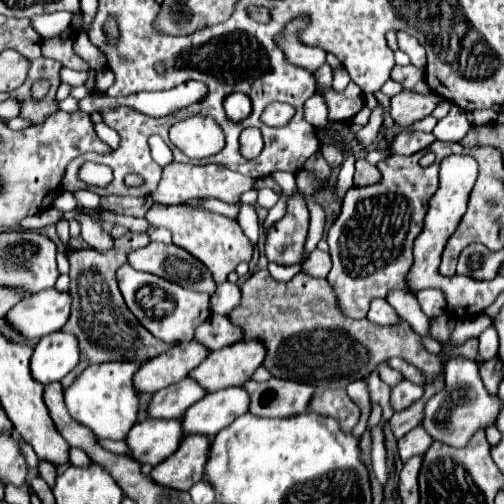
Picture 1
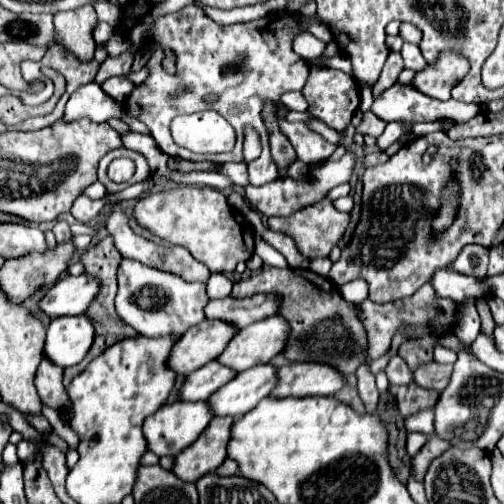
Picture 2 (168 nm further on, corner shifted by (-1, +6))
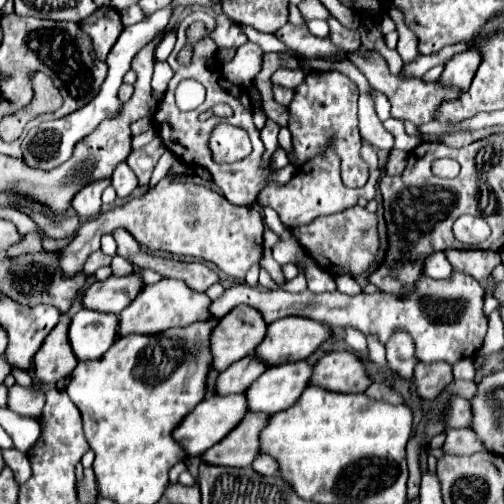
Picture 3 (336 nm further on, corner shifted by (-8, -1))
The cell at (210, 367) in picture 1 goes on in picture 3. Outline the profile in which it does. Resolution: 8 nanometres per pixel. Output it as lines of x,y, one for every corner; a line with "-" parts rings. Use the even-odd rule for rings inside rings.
300,316
280,318
268,326
264,340
256,346
252,356
266,366
298,362
308,358
320,344
328,340
328,336
328,324

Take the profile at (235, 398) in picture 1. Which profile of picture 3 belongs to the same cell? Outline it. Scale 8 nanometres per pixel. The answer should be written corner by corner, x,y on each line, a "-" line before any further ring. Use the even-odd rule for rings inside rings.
306,360
266,368
266,372
244,392
248,410
264,414
286,410
300,398
302,390
308,386
310,374
312,366

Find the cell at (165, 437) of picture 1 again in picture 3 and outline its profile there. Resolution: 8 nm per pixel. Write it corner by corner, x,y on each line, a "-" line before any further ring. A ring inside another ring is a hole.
232,394
232,396
212,396
204,398
184,420
172,430
172,438
184,448
186,456
200,456
204,450
220,442
248,412
244,394

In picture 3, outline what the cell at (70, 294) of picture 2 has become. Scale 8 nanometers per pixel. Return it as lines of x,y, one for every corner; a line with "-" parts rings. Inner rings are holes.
130,274
122,278
110,276
106,280
96,280
84,290
82,306
92,308
96,312
118,314
122,308
126,308
134,300
142,284
144,282
138,274

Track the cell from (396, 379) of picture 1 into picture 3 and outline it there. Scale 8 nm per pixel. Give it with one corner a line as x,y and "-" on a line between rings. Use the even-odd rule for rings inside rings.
454,272
450,280
434,280
422,276
416,284
416,290
408,298
398,298
394,294
384,292
348,296
338,290
326,294
314,294
308,290
292,294
286,290
260,290
250,288
246,284
238,284
228,288
218,300
214,300
210,304
210,312
214,318
222,318
232,308
242,304
260,310
266,324
272,324
284,316
304,316
318,322
326,322
334,330
356,328
364,336
378,336
382,344
390,340
392,332
404,330
412,336
416,344
416,358
422,362
444,360
448,364
454,364
460,358
470,358
474,352
480,350
486,336
486,316
482,312
484,288
472,276
460,272

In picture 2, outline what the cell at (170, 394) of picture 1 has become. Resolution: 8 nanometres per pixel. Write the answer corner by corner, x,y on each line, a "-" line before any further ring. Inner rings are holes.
211,361
187,377
187,381
181,389
181,399
185,399
185,401
209,399
217,389
221,389
225,383
229,383
235,375
237,375
237,371
233,371
231,367
225,367
219,361

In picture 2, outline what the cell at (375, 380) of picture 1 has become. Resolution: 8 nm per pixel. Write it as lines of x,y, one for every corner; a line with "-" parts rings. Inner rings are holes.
415,383
411,385
403,385
403,387
389,387
391,393
397,399
397,407
401,413
405,413
405,419
423,411
423,409
433,409
437,399
439,399
439,391
435,389
423,389

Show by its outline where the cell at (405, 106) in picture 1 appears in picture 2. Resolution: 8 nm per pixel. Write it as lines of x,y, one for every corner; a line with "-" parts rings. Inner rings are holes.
445,49
433,65
427,65
415,75
413,85
433,99
447,101
451,97
451,89
467,75
467,71
467,57
461,57
461,53
453,49

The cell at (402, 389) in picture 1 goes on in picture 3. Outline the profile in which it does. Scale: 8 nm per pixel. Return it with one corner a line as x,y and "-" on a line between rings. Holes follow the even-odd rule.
394,332
390,342
386,344
386,358
388,368
404,380
412,380
416,356
414,356
414,342
406,332

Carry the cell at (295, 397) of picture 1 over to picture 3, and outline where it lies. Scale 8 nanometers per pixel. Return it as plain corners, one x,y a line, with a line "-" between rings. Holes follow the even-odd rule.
352,350
330,352
314,364
310,386
320,386
336,394
362,394
372,378

